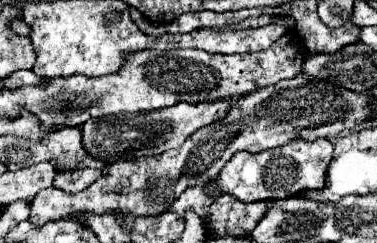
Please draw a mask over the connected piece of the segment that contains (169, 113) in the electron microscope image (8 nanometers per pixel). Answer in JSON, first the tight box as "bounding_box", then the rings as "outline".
{"bounding_box":[81,100,233,164],"outline":[[[215,100],[215,102],[199,102],[199,104],[179,102],[171,108],[161,108],[153,112],[127,114],[127,116],[105,116],[95,122],[89,120],[87,124],[81,126],[83,146],[91,156],[107,164],[119,162],[119,160],[135,160],[141,156],[163,154],[171,148],[179,148],[199,128],[225,118],[231,106],[233,106],[233,100]]]}

